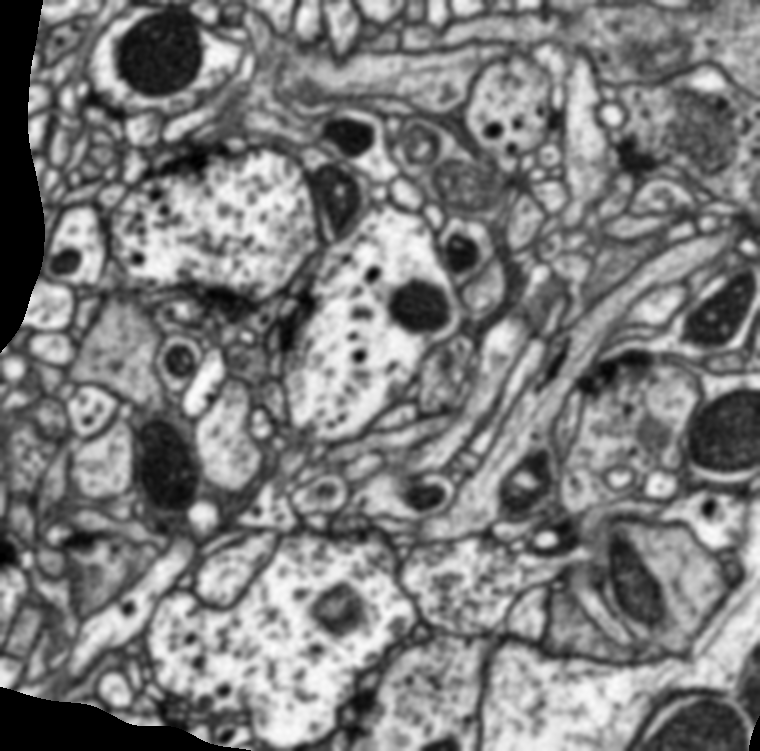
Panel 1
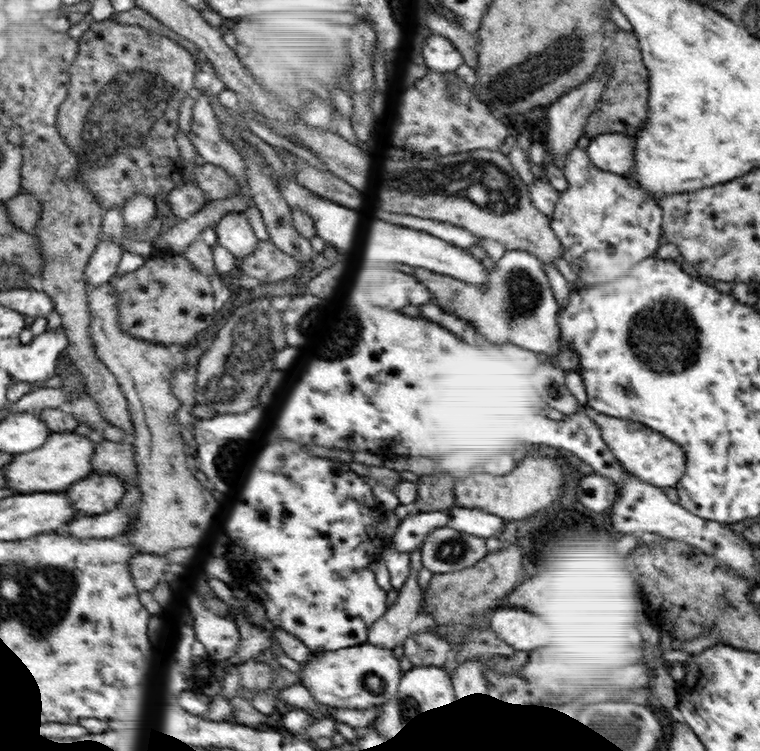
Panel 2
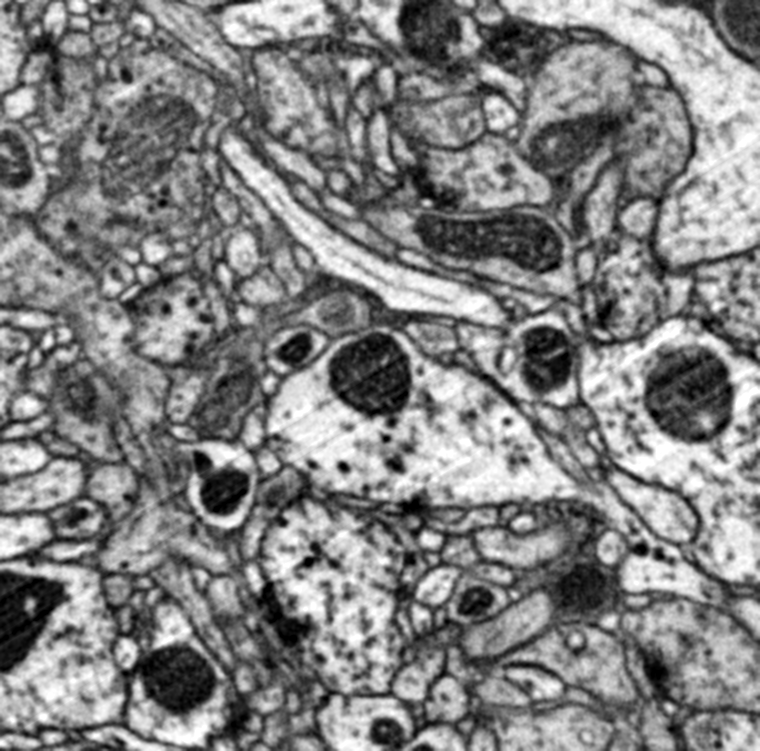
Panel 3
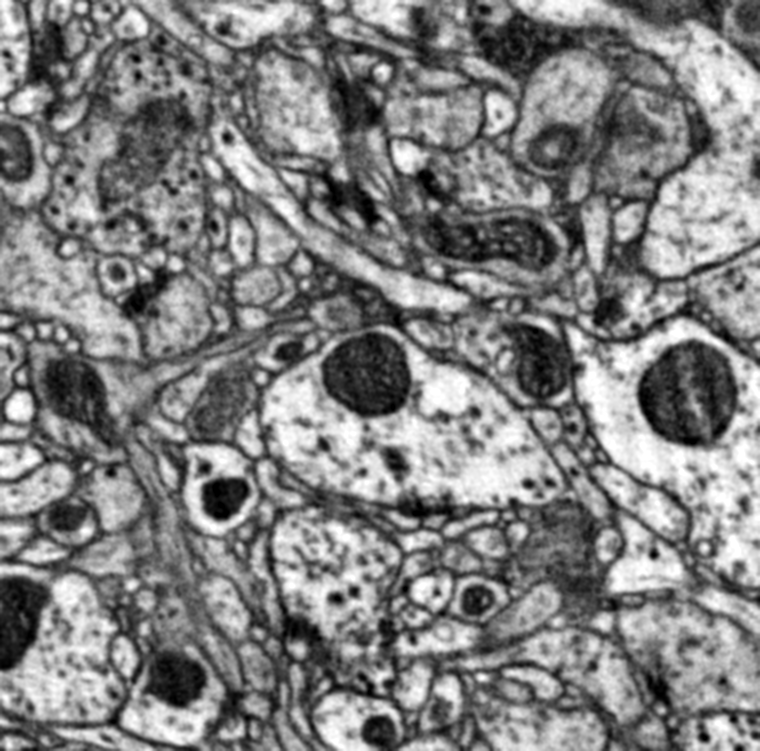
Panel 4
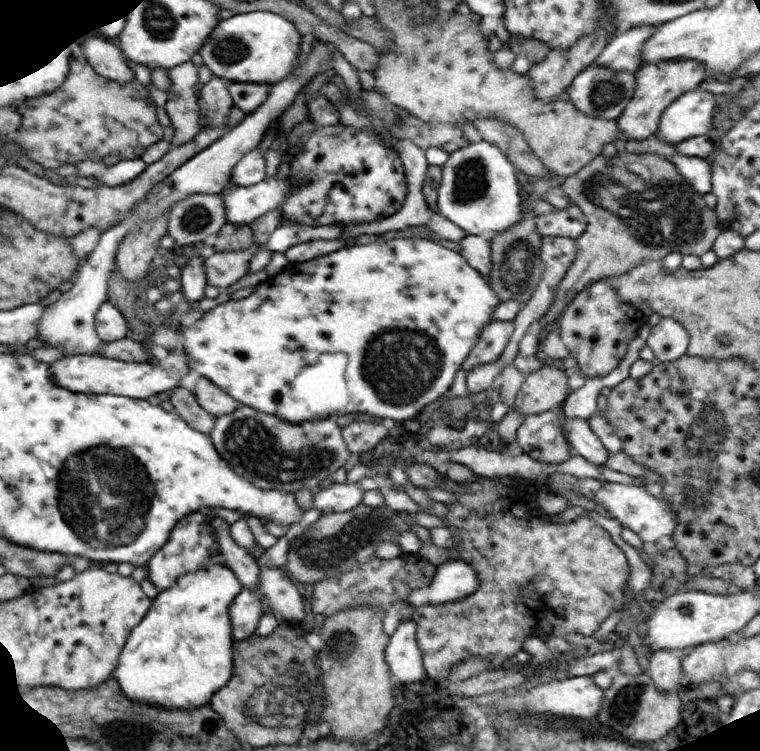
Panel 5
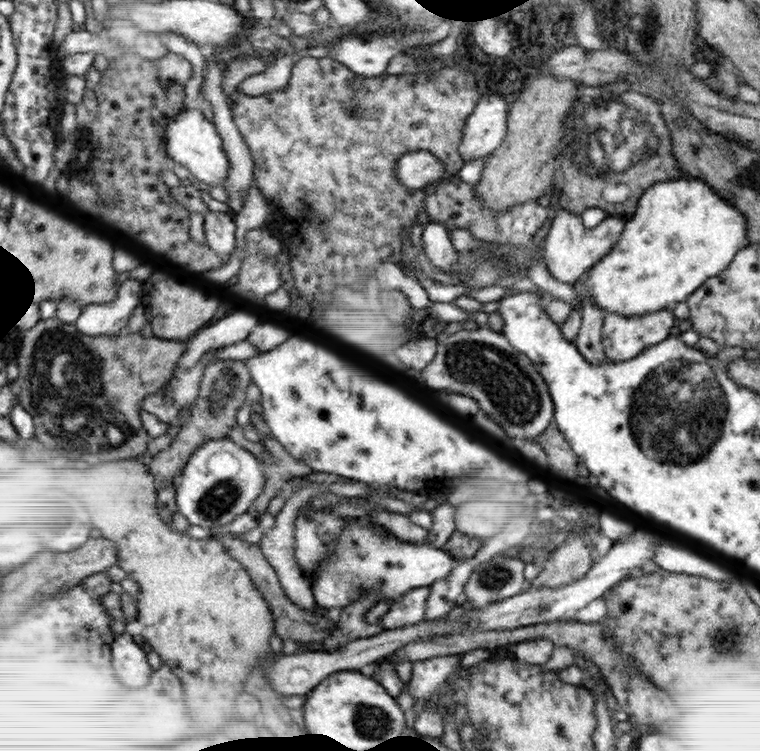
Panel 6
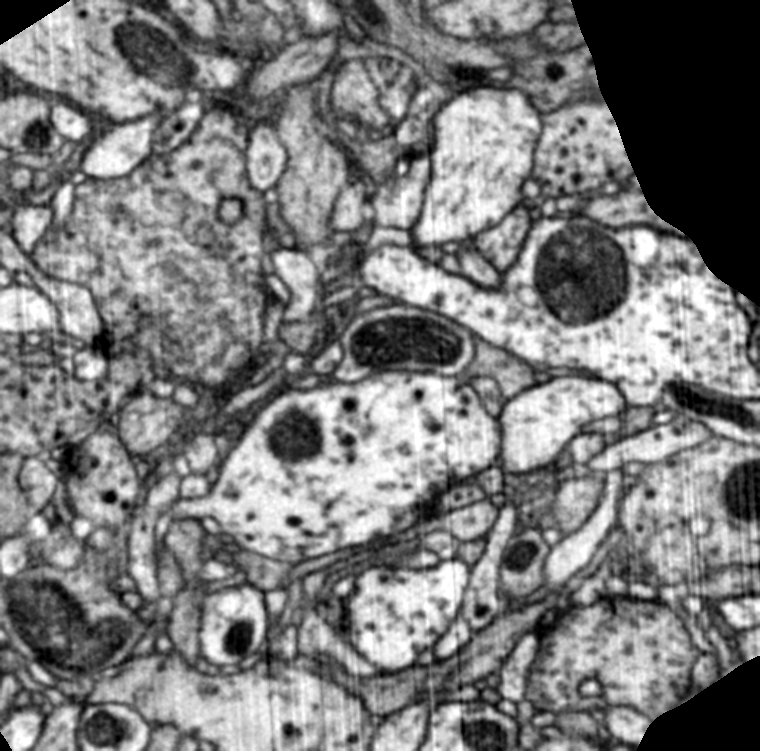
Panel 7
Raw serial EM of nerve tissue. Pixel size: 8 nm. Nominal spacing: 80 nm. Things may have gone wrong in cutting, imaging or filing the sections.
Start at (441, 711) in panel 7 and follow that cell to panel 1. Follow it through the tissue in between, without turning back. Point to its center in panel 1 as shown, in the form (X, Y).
(75, 255)

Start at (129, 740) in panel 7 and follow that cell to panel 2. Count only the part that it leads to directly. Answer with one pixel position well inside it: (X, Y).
(97, 495)

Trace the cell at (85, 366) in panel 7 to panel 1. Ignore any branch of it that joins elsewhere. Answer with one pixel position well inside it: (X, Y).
(551, 195)

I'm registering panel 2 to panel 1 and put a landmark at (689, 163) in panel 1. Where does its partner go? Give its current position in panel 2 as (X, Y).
(163, 113)

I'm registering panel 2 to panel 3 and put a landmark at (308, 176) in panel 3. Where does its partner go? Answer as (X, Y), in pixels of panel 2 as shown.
(299, 147)

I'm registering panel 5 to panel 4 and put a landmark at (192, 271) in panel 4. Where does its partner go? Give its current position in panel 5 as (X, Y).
(601, 377)

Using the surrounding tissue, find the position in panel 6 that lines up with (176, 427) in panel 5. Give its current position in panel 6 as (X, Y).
(581, 444)

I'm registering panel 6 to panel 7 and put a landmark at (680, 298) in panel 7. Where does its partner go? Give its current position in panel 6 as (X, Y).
(750, 484)

